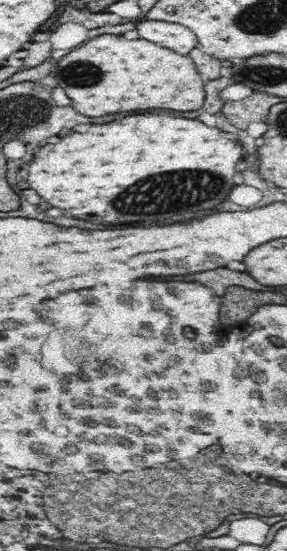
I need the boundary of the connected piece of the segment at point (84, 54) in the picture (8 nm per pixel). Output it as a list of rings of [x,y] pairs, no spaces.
[[[102,34],[72,49],[57,64],[52,70],[56,84],[70,96],[72,106],[86,116],[150,108],[192,112],[204,102],[204,81],[198,70],[194,70],[192,58],[148,40],[126,40],[124,36]]]

